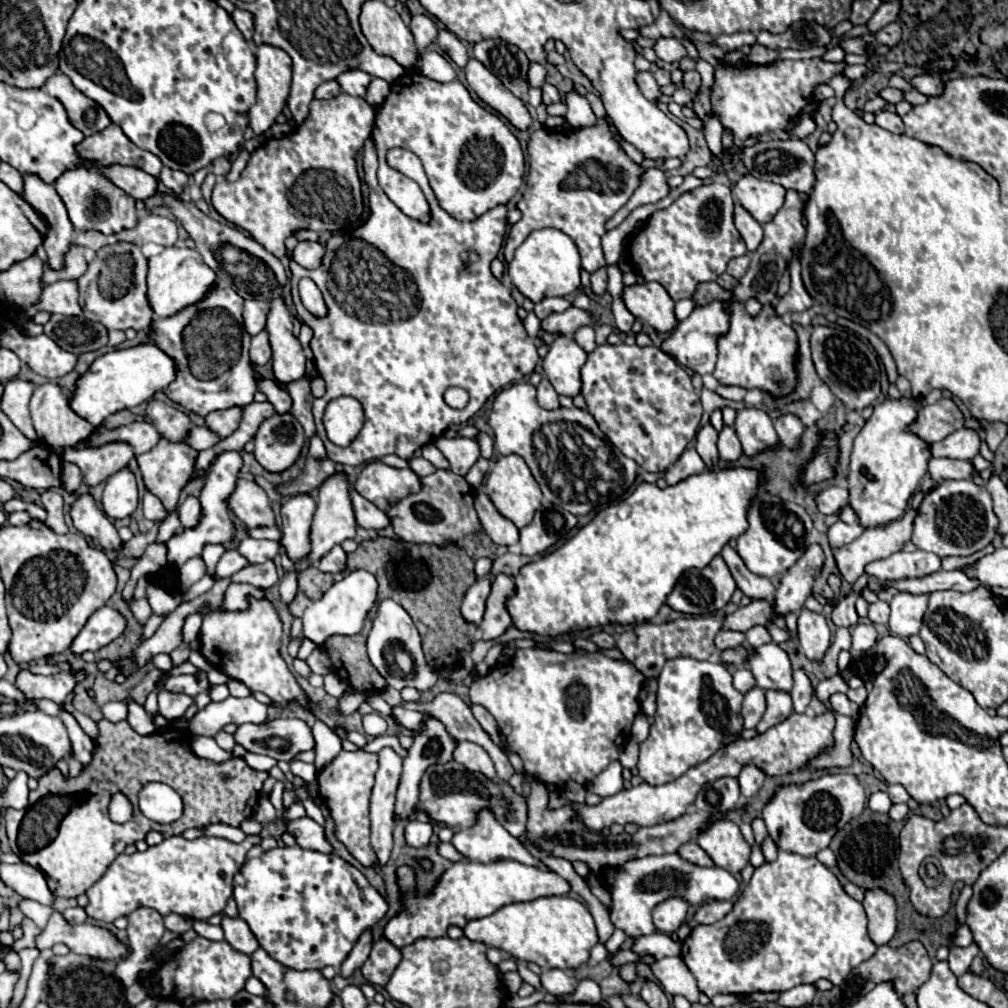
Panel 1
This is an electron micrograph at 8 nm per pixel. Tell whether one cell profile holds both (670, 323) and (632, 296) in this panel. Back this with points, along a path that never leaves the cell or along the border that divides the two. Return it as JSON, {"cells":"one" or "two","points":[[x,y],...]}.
{"cells":"one","points":[[652,310]]}

